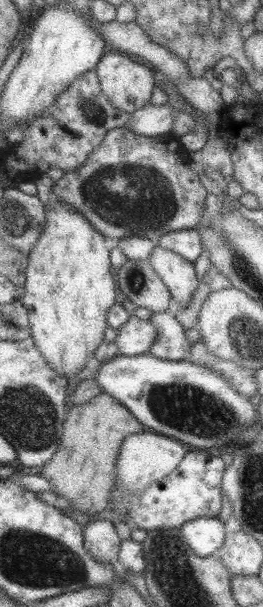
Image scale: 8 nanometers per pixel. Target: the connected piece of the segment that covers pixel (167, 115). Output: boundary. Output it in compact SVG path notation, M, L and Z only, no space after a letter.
M147 104L131 114L124 127L134 135L144 135L144 137L163 135L172 130L174 111L175 109L169 104Z

